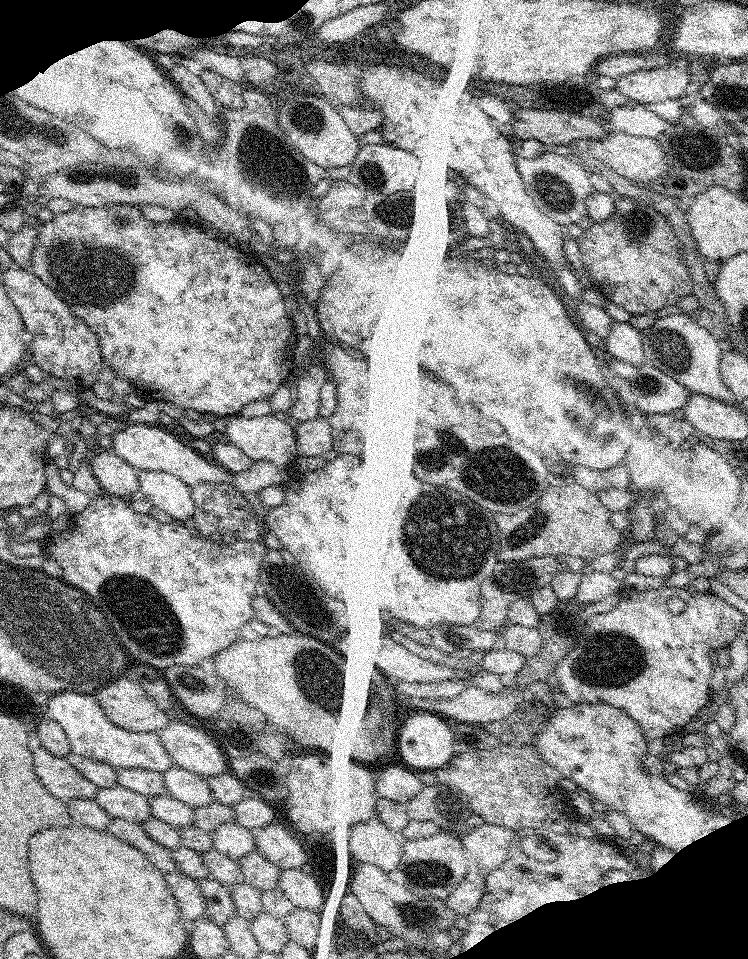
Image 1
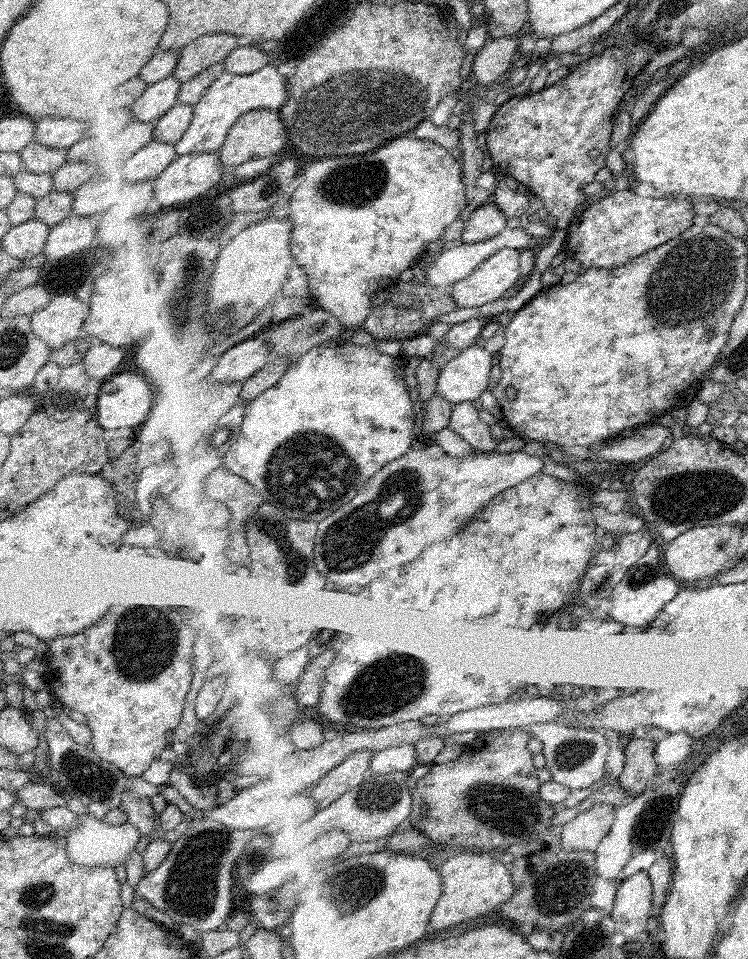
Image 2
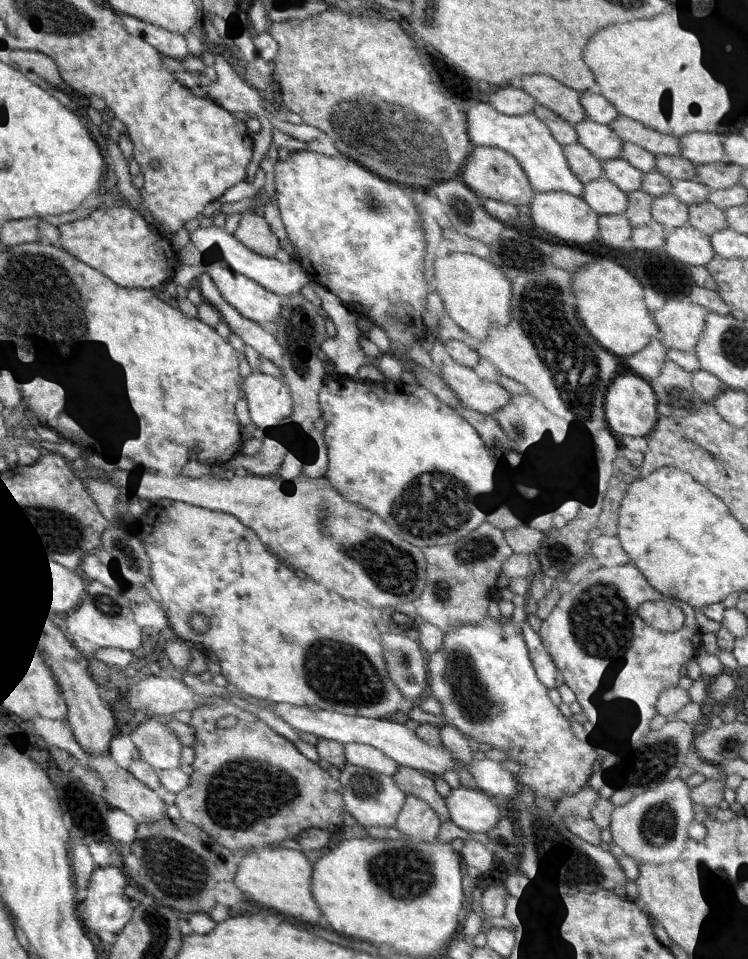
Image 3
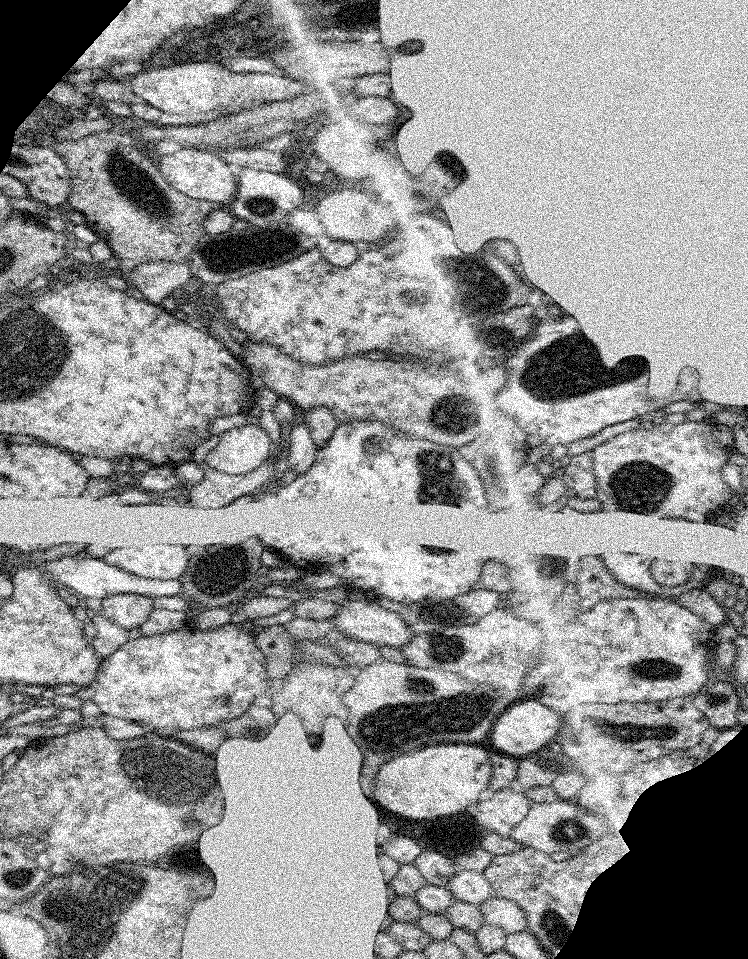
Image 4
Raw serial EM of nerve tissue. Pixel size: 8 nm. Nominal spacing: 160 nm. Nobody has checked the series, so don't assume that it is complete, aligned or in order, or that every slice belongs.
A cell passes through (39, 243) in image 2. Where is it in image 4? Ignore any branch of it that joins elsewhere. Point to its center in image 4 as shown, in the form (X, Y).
(503, 912)

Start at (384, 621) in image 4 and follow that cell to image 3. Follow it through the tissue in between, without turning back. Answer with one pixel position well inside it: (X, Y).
(474, 394)

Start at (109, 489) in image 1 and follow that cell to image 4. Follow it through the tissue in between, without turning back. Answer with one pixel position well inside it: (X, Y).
(130, 610)

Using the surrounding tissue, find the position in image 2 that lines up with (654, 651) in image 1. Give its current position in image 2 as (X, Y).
(127, 677)

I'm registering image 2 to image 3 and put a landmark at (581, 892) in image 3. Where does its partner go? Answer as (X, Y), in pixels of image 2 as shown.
(167, 919)

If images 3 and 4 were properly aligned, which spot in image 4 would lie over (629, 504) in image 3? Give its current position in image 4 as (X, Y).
(576, 639)

